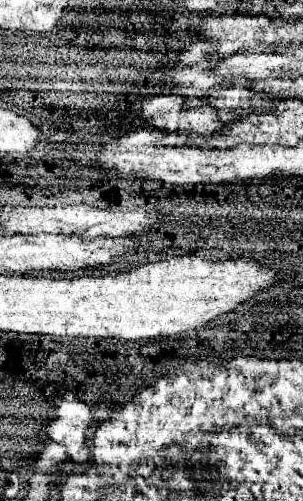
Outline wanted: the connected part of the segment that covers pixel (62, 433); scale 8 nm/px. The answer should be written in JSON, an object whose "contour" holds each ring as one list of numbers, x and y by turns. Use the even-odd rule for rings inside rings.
{"contour":[[64,391,60,397,54,399,56,417,46,427,46,435,64,445,66,453,72,461,84,463,88,459,88,429,92,423,90,407,84,405,72,391]]}

